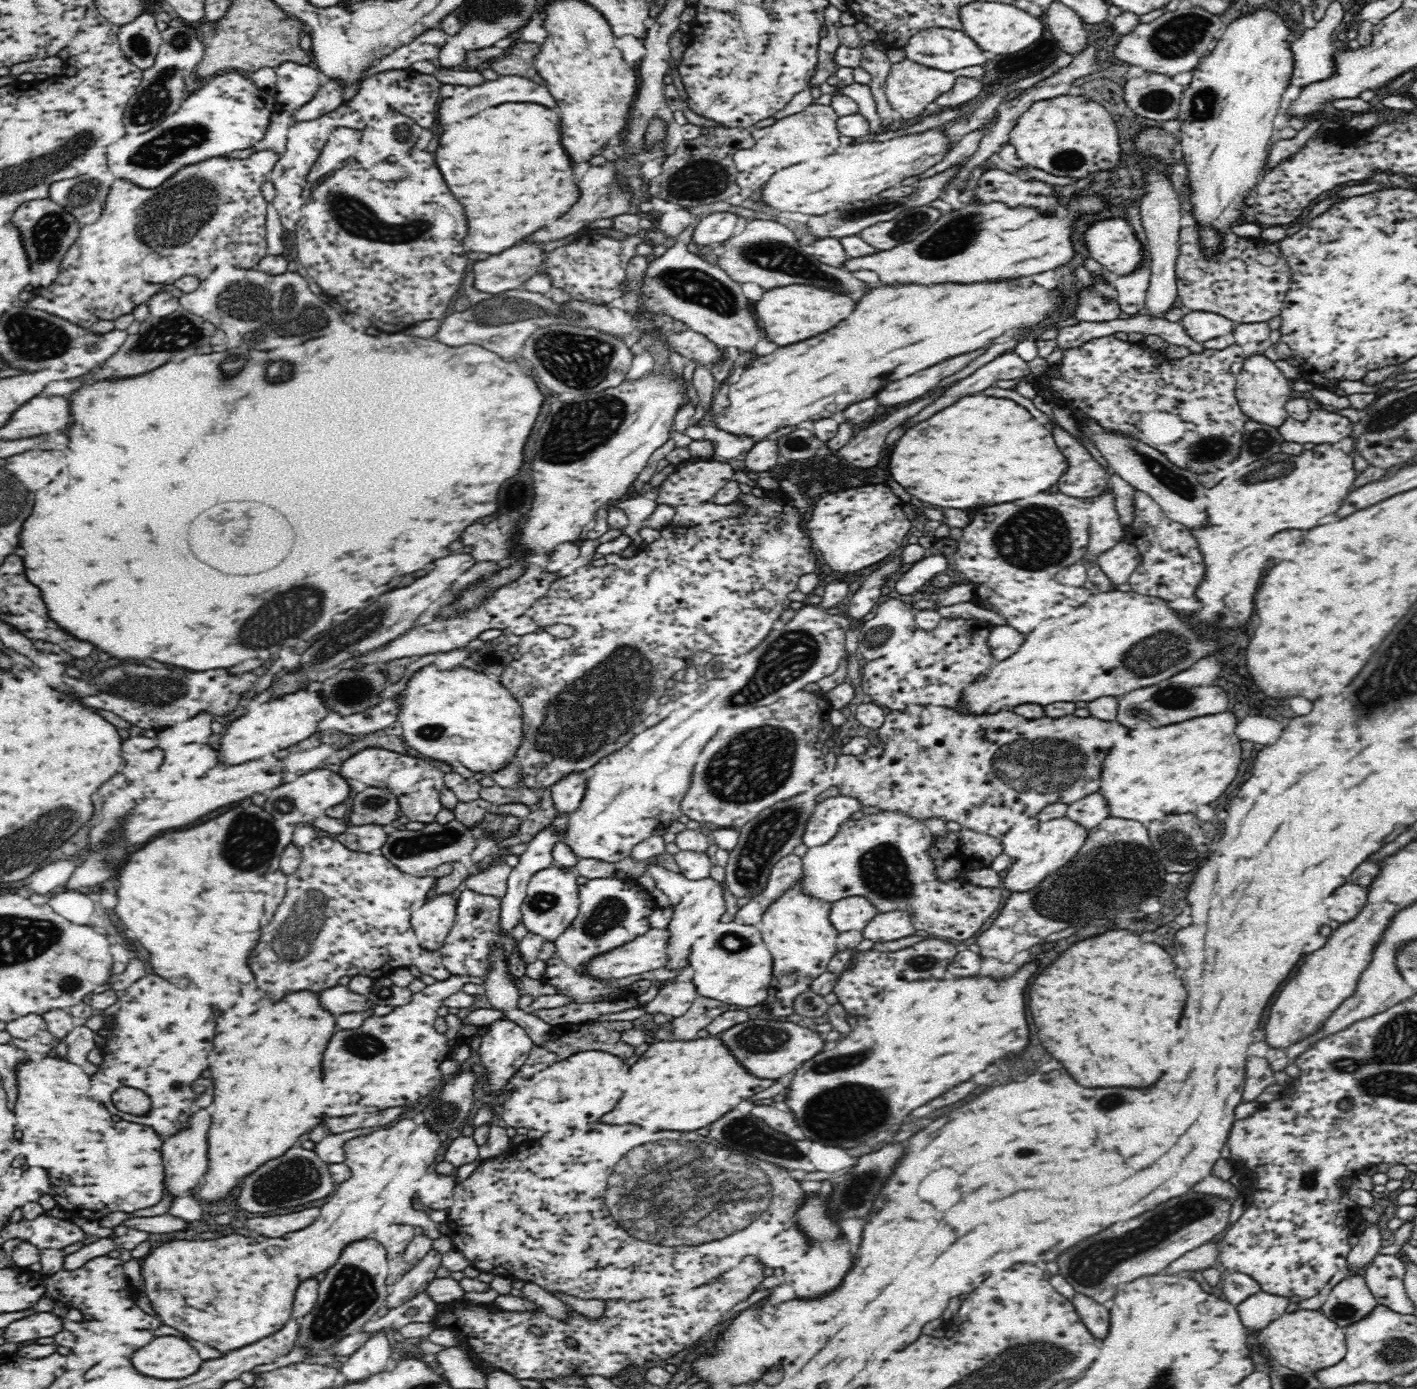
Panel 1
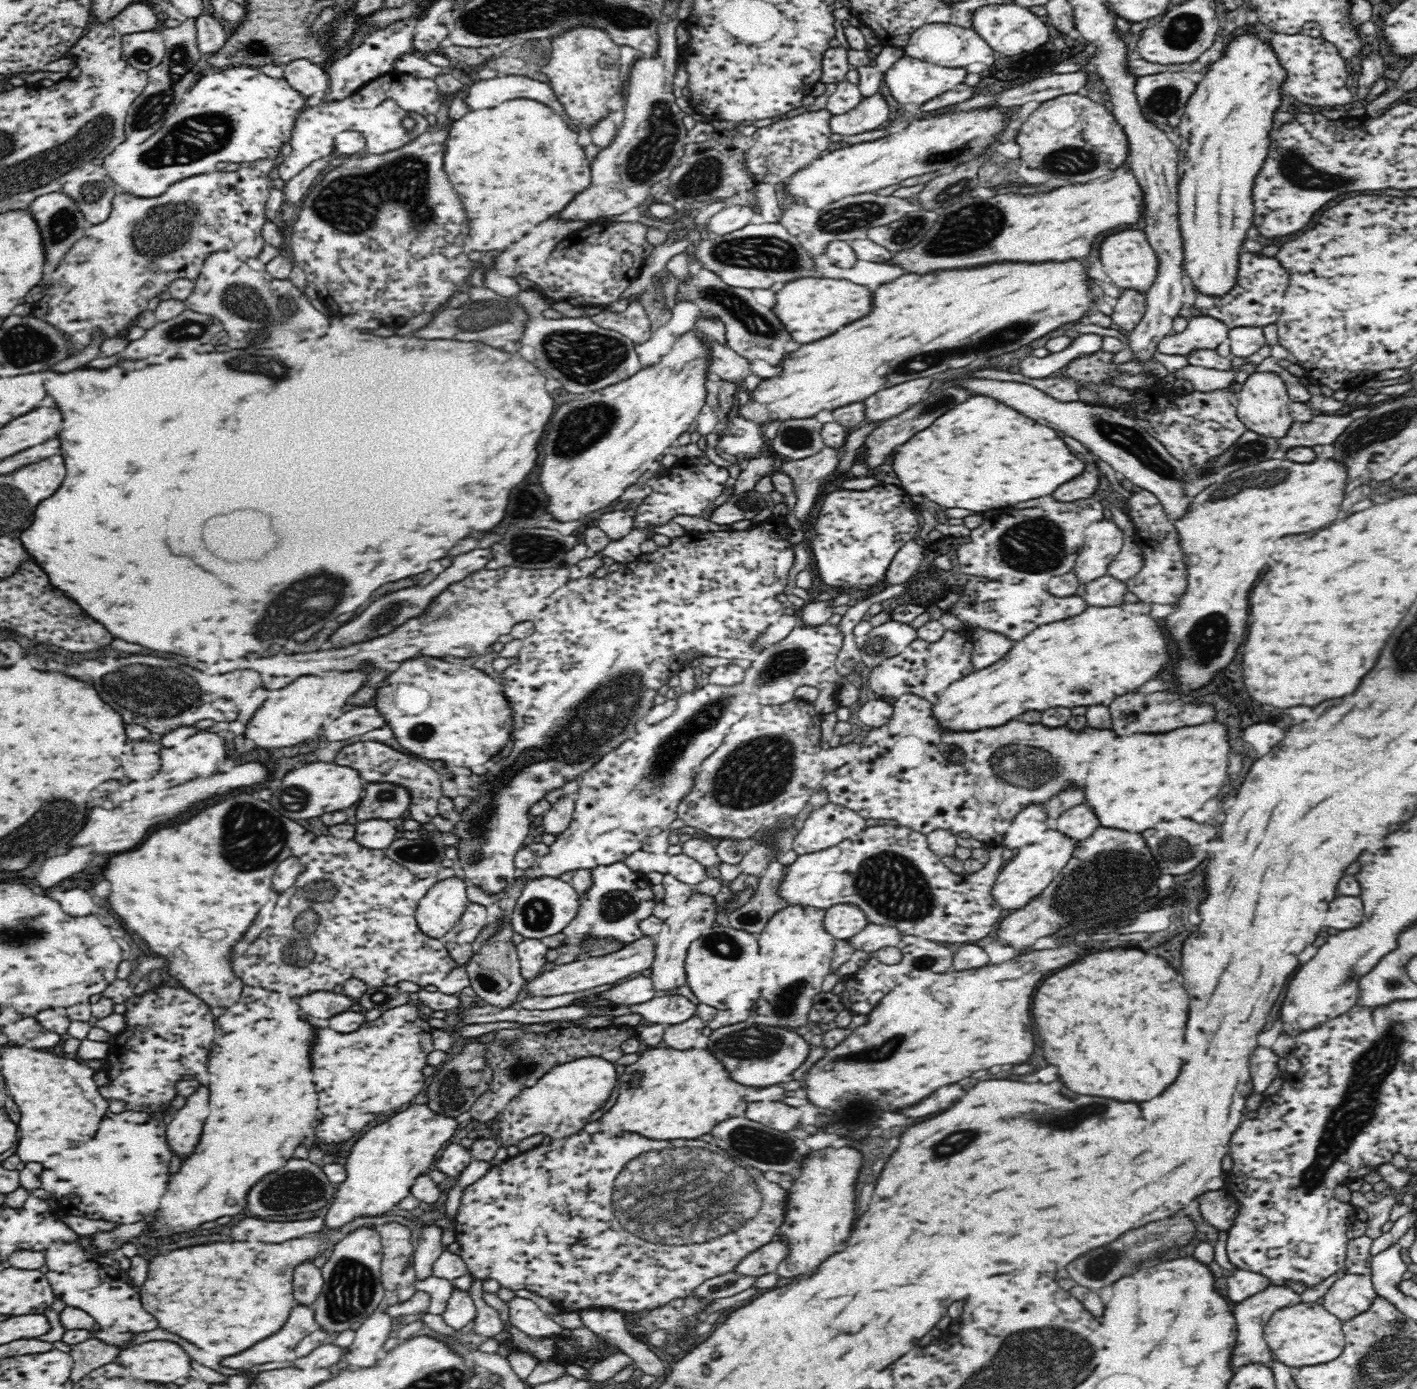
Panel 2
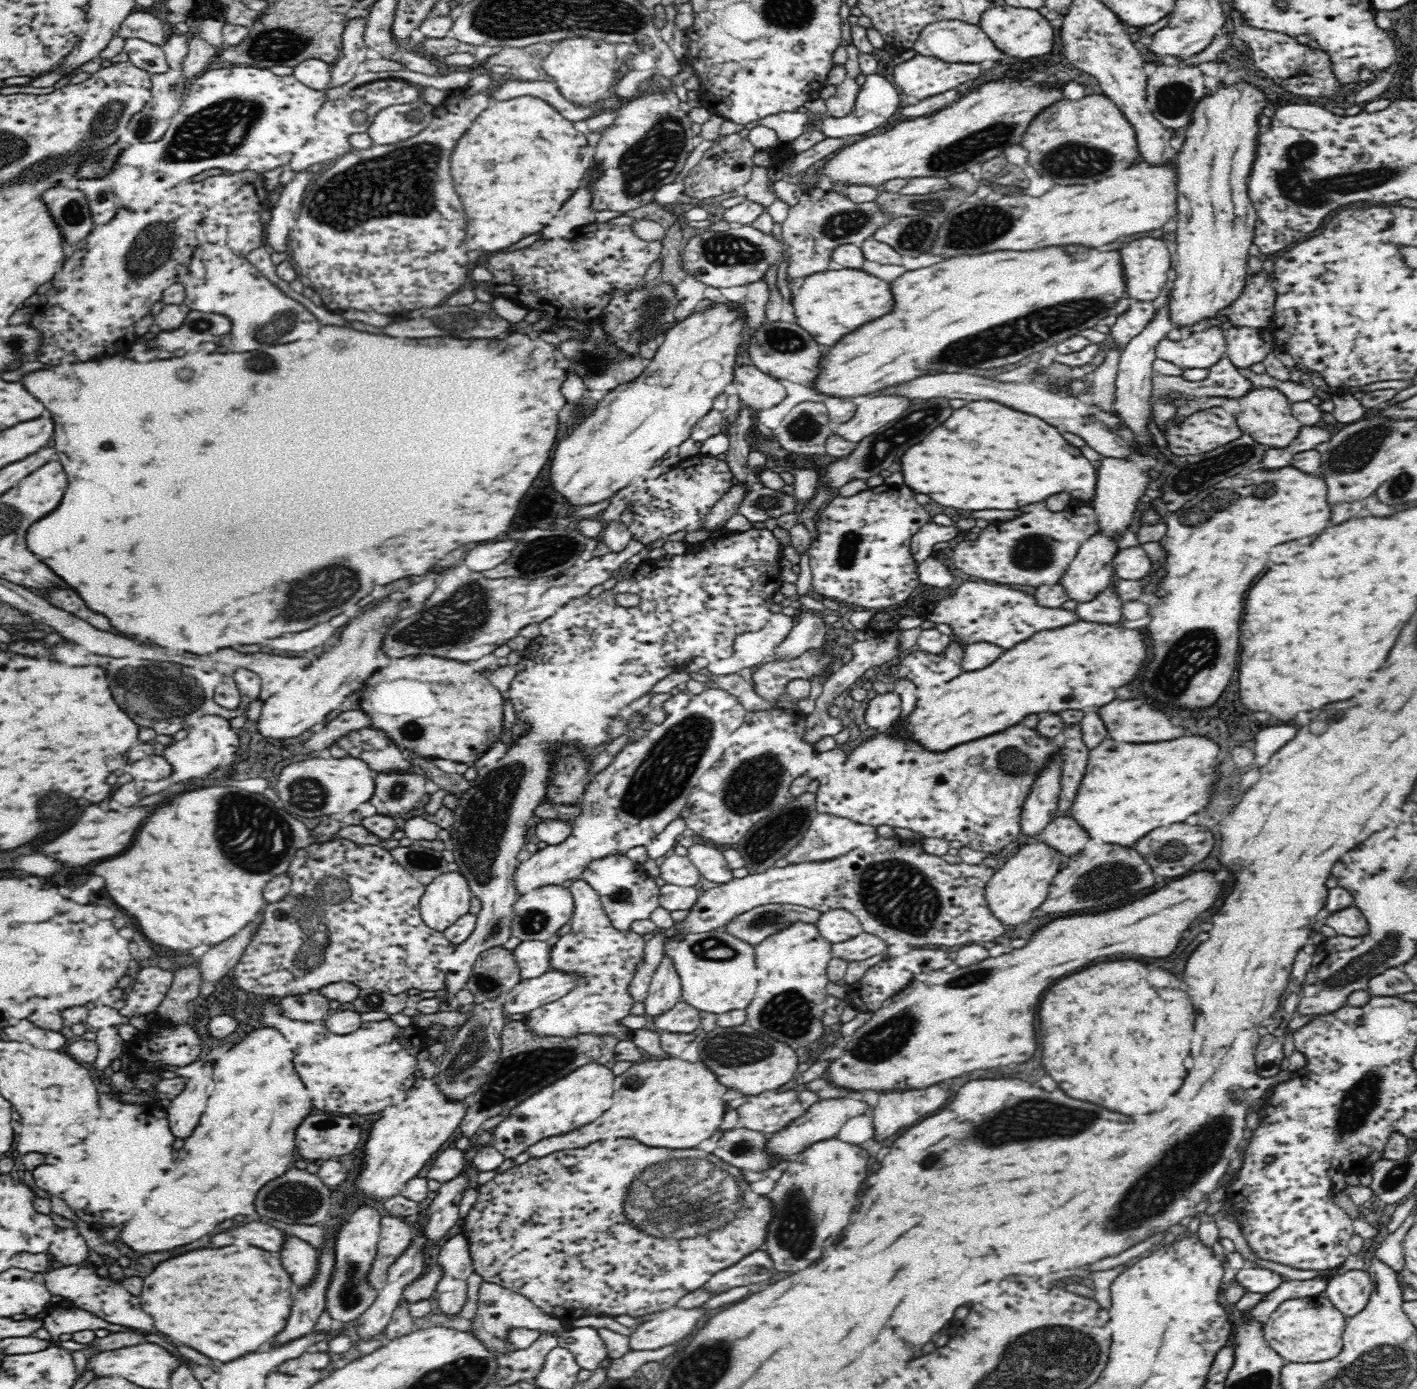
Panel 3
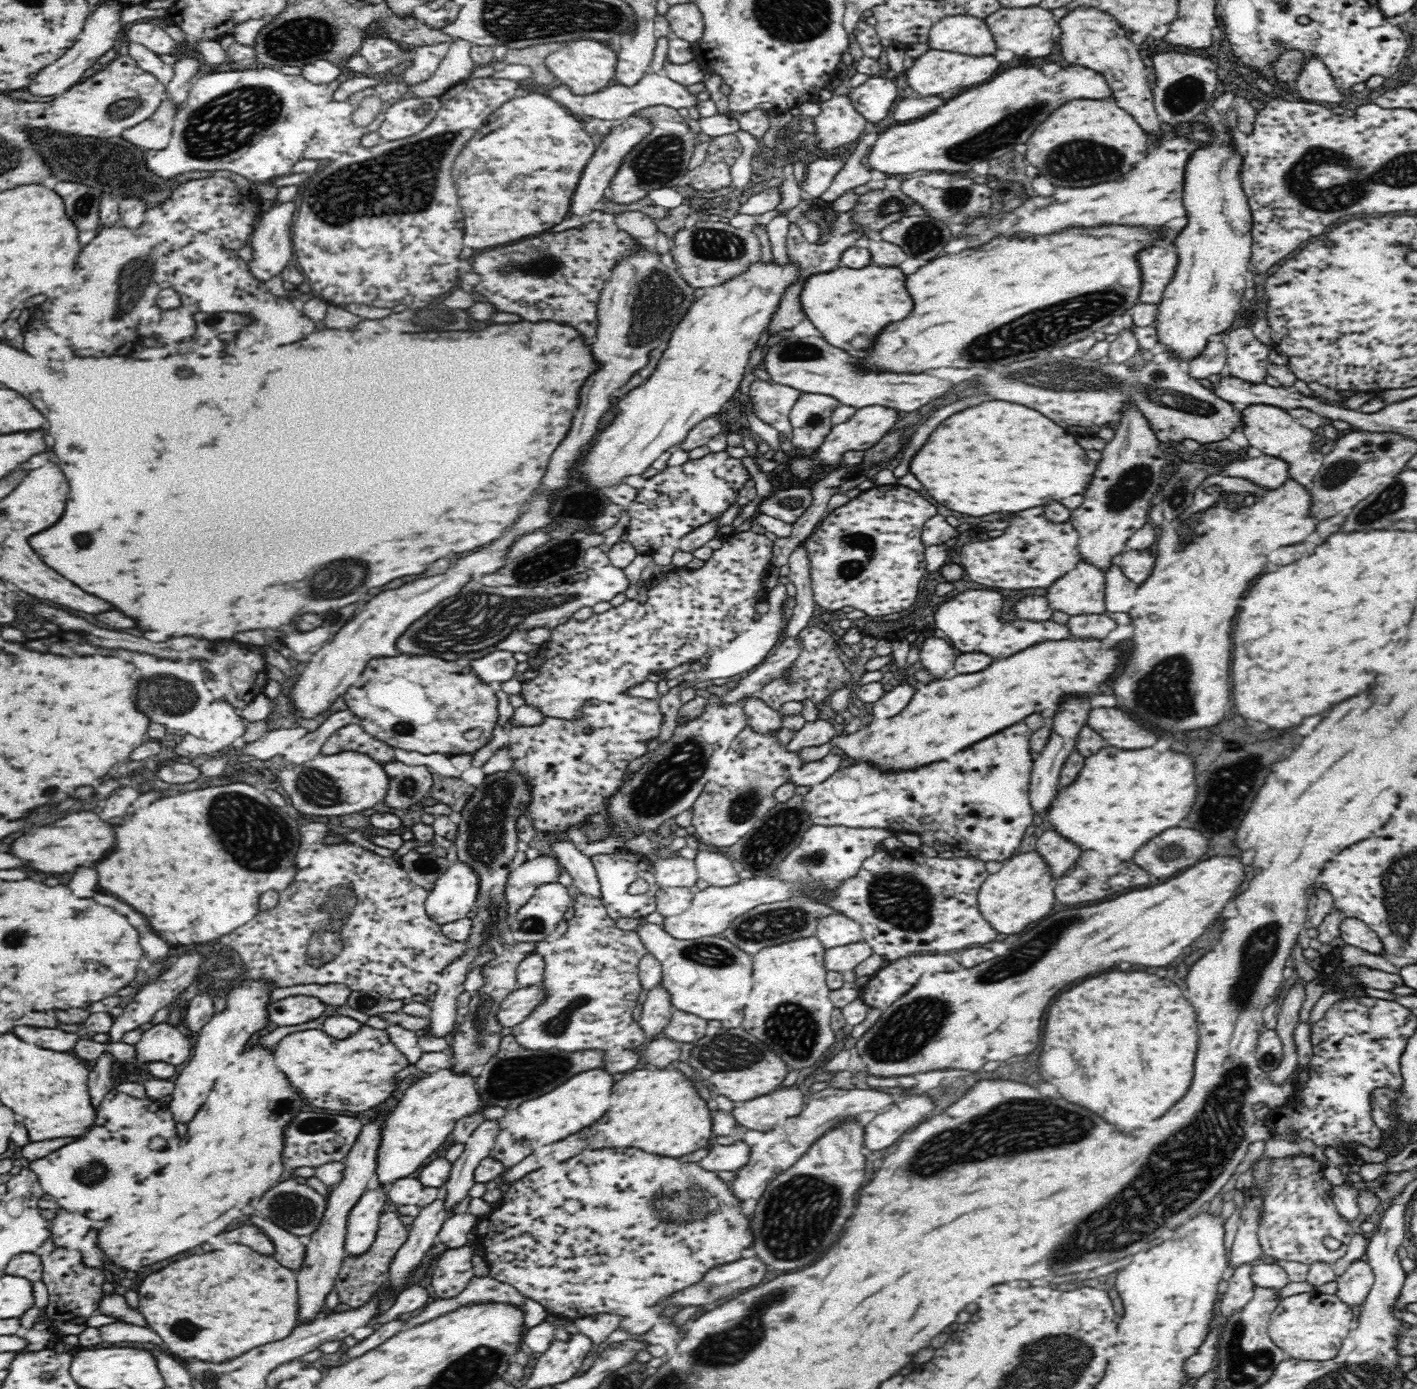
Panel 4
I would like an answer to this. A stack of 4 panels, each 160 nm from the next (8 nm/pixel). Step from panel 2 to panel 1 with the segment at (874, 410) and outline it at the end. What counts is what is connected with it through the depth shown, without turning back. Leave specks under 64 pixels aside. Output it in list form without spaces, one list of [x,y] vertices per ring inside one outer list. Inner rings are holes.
[[[986,348],[982,350],[974,350],[972,354],[960,354],[954,358],[948,358],[928,370],[916,372],[912,376],[899,381],[892,381],[890,384],[884,385],[884,388],[876,394],[878,403],[882,405],[882,410],[897,408],[896,404],[904,404],[904,402],[912,402],[916,398],[921,398],[922,394],[926,394],[930,388],[934,388],[940,380],[960,372],[964,367],[968,366],[972,360],[976,360],[978,356],[982,356],[986,352]]]

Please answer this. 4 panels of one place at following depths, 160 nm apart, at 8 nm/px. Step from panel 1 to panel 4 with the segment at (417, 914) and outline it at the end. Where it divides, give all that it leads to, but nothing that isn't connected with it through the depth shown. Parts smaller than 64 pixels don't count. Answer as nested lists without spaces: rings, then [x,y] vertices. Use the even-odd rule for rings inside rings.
[[[460,861],[451,863],[429,891],[424,904],[426,914],[440,926],[468,917],[479,884],[470,866]]]

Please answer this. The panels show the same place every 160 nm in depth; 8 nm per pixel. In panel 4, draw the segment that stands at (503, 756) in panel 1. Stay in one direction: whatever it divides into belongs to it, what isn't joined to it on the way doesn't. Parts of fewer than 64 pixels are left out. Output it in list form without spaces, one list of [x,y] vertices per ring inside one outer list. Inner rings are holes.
[[[394,656],[394,658],[374,658],[368,662],[366,670],[341,699],[342,706],[354,711],[362,720],[361,727],[388,742],[394,748],[420,754],[473,755],[488,744],[498,720],[498,697],[494,685],[484,684],[468,666],[458,666],[456,662],[446,662],[430,656]]]

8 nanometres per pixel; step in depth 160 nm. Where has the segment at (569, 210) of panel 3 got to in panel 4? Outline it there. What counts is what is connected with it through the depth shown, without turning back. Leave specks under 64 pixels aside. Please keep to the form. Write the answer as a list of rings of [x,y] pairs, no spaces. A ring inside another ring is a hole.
[[[632,115],[620,123],[620,126],[612,134],[608,134],[604,138],[604,142],[601,142],[600,146],[596,148],[594,155],[591,156],[591,160],[580,177],[580,184],[578,184],[576,194],[572,198],[572,204],[570,204],[570,216],[572,218],[582,219],[596,208],[596,204],[607,195],[609,184],[616,175],[618,168],[620,168],[624,156],[627,156],[628,152],[634,149],[634,146],[640,143],[651,131],[651,124],[646,119],[638,117],[638,115]]]

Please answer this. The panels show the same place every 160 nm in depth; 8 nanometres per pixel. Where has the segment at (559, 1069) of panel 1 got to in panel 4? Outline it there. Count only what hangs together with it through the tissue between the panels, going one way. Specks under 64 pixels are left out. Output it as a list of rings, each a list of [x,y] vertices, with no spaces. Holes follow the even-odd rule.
[[[594,1068],[588,1072],[580,1072],[572,1076],[555,1090],[528,1100],[516,1109],[509,1110],[500,1123],[500,1130],[490,1155],[504,1163],[505,1167],[513,1167],[527,1158],[542,1144],[558,1142],[574,1134],[584,1126],[594,1124],[604,1116],[612,1092],[612,1075],[604,1068]]]

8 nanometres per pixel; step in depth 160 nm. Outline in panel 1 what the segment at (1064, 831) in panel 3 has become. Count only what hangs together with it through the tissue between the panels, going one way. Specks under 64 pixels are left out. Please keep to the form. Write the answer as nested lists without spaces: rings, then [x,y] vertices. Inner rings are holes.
[[[1095,792],[1069,804],[1067,815],[1074,822],[1090,830],[1098,826],[1104,818],[1108,818],[1110,812],[1108,812],[1108,804],[1106,804],[1104,796]]]

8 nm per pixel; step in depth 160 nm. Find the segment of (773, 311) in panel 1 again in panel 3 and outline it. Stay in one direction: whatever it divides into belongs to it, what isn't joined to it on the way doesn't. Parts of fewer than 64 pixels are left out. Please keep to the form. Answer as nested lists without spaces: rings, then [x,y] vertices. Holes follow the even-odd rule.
[[[858,269],[828,270],[809,275],[791,297],[789,304],[792,313],[796,314],[793,318],[798,326],[814,334],[818,344],[826,346],[836,344],[844,334],[856,330],[858,326],[888,314],[894,306],[890,284]]]

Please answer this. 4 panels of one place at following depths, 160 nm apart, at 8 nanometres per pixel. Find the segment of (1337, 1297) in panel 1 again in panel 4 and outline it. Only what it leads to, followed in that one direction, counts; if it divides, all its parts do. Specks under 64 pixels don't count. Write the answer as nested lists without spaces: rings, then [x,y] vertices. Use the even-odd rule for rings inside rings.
[[[1358,1259],[1337,1276],[1334,1284],[1336,1285],[1334,1293],[1338,1298],[1357,1311],[1374,1284],[1374,1273],[1366,1261]]]

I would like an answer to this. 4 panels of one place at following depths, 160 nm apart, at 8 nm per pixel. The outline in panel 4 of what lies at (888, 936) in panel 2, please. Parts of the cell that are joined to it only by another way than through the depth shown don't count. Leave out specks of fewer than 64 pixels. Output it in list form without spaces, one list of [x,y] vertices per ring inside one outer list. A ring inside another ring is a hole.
[[[860,940],[852,944],[826,949],[824,964],[827,970],[848,972],[848,970],[854,970],[858,963],[866,960],[873,953],[872,947],[864,940]]]

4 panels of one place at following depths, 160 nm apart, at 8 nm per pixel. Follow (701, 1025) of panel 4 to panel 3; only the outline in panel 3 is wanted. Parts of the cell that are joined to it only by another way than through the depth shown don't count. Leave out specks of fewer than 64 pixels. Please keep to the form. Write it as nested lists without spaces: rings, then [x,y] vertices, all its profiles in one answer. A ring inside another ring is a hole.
[[[680,1000],[670,1010],[652,1016],[654,1028],[664,1032],[694,1032],[700,1026],[699,1010]]]

